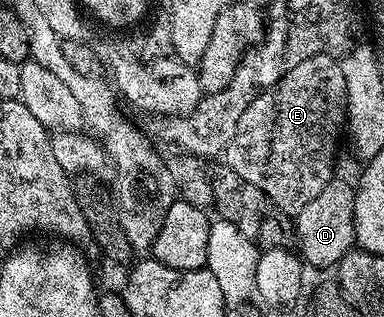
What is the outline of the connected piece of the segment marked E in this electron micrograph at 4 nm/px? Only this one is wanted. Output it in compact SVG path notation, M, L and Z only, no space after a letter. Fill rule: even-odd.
M318 54L301 60L293 68L289 68L277 80L277 84L262 90L241 112L241 120L237 120L237 132L225 151L226 165L241 180L249 180L277 204L277 208L288 216L294 216L329 184L335 170L335 145L339 142L347 120L347 89L345 88L345 72L341 72L339 58L329 54Z

